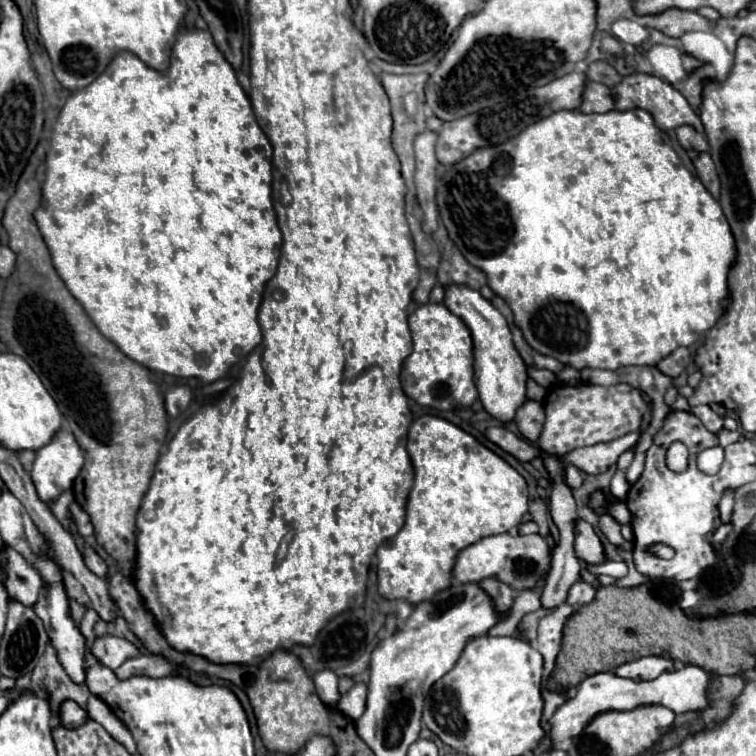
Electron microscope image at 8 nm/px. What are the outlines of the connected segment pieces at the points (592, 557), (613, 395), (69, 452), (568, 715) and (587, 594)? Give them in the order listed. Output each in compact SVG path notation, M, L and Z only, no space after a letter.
M576 519L576 527L574 527L574 553L580 561L592 563L592 565L606 561L598 535L594 533L592 525L588 525L582 519Z
M584 383L582 387L552 387L544 407L546 421L536 445L540 445L540 449L546 453L564 455L572 449L608 443L630 431L636 431L642 423L642 415L648 409L648 403L640 389L634 389L628 383L618 383L612 387Z
M60 429L48 445L36 451L32 481L44 503L54 501L62 491L70 489L84 465L84 453L70 431Z
M686 665L682 669L662 673L658 679L652 679L652 681L624 679L624 677L616 677L616 673L590 675L576 687L576 695L566 699L550 717L550 741L556 747L558 743L580 735L584 725L588 725L588 721L592 721L598 713L604 713L610 709L612 711L630 711L634 707L648 705L648 703L664 705L664 707L672 709L674 713L704 709L708 705L706 685L710 683L710 679L712 679L710 673L706 673L704 669L700 669L696 665Z
M578 581L578 583L574 583L574 585L570 587L568 597L566 597L566 603L572 605L572 607L578 607L578 605L590 603L590 601L594 599L594 595L596 595L596 589L594 589L594 587Z

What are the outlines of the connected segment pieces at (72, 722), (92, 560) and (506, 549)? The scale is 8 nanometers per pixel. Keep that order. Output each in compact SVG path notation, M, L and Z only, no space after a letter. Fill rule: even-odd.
M64 701L60 715L62 715L62 725L68 727L68 729L76 729L88 719L86 711L80 709L74 701Z
M86 545L84 547L84 563L86 563L86 567L92 571L92 573L96 573L98 577L106 577L106 573L108 573L108 569L106 569L106 563L100 559L100 555L90 547L90 545Z
M500 533L492 537L484 537L470 547L464 547L456 555L456 563L452 567L452 577L460 583L478 583L486 577L496 577L508 583L514 591L530 589L536 585L538 577L546 575L550 569L550 553L548 545L540 535L510 535Z

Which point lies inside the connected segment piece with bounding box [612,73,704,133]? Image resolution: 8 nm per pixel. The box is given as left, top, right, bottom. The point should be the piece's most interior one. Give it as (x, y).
(670, 110)

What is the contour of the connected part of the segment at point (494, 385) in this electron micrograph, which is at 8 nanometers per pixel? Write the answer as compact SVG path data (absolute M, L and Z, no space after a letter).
M446 285L444 287L444 305L450 313L460 317L464 325L470 329L472 341L474 341L474 383L480 393L480 401L484 409L500 419L500 421L512 421L516 415L516 409L526 401L526 365L522 357L518 355L512 333L508 329L506 319L498 309L492 307L488 299L484 299L476 289L466 285Z

